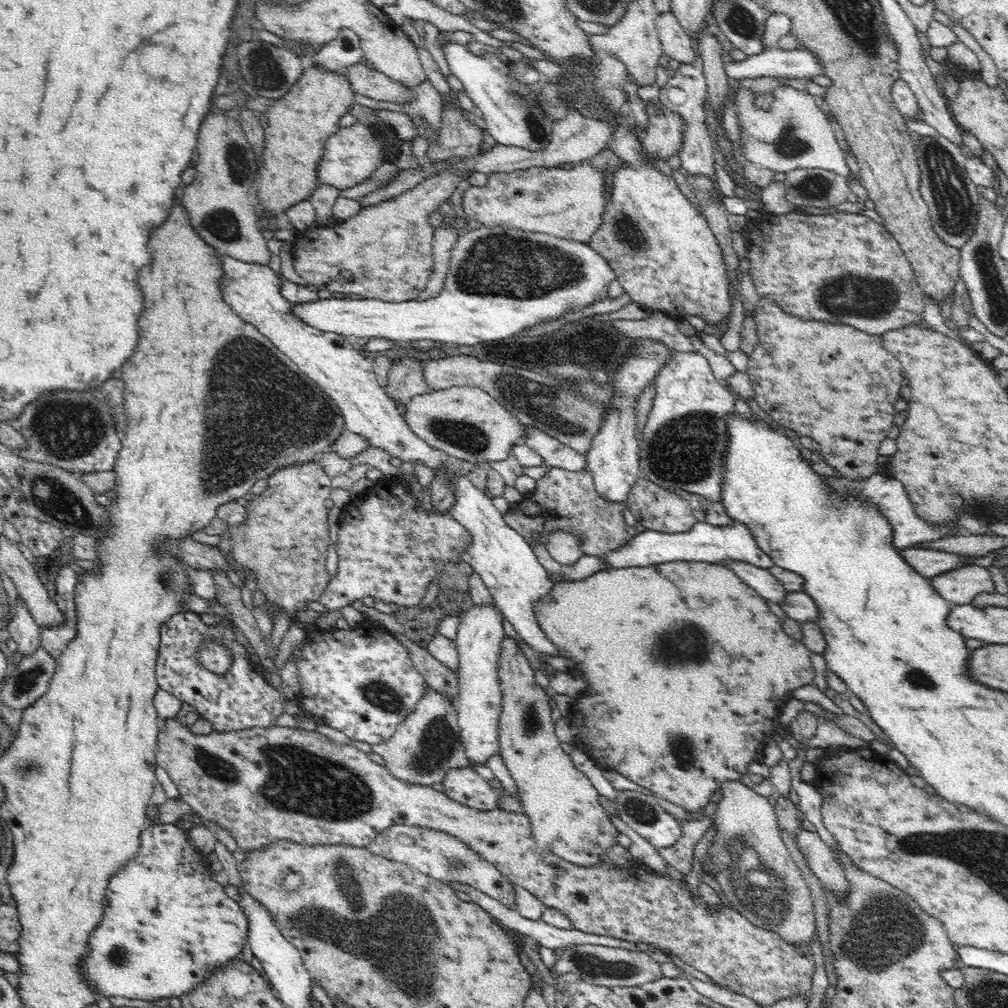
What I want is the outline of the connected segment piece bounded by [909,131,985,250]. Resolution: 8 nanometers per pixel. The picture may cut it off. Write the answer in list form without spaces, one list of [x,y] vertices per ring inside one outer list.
[[[909,132],[921,168],[919,189],[928,205],[934,230],[947,245],[960,250],[968,244],[968,238],[972,238],[976,226],[974,220],[978,220],[977,214],[983,205],[980,194],[985,192],[972,182],[966,172],[967,158],[960,149],[961,145],[950,142],[940,133],[938,136],[918,136]]]

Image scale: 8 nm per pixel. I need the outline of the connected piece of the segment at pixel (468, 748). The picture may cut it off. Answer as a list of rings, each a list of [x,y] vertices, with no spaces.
[[[476,605],[465,615],[458,616],[460,627],[456,640],[459,650],[459,693],[455,696],[458,722],[461,726],[461,743],[468,759],[475,764],[485,764],[490,757],[501,752],[499,718],[503,713],[503,694],[499,683],[499,658],[502,641],[506,638],[502,614],[494,607]]]

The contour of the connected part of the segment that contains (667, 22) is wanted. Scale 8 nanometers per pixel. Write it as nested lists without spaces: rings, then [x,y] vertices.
[[[672,12],[662,13],[656,19],[656,28],[666,56],[678,60],[683,66],[695,61],[697,51],[693,40]]]

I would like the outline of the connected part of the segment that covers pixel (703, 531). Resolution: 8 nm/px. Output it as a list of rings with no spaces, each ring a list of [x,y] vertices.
[[[698,521],[691,531],[685,533],[660,533],[647,528],[639,529],[638,534],[634,534],[633,541],[629,545],[622,547],[619,551],[614,551],[605,559],[606,564],[636,566],[636,568],[680,561],[723,564],[729,559],[741,561],[760,569],[770,570],[774,566],[766,553],[760,550],[758,543],[750,534],[750,529],[736,521],[732,522],[731,527],[716,527]]]

